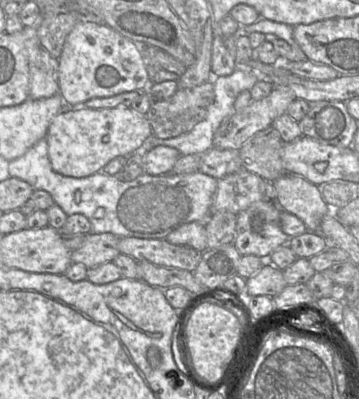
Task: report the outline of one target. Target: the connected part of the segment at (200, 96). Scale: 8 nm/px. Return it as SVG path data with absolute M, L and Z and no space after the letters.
M211 80L187 89L178 89L170 98L152 101L146 117L152 133L160 139L178 137L202 121L214 101Z

